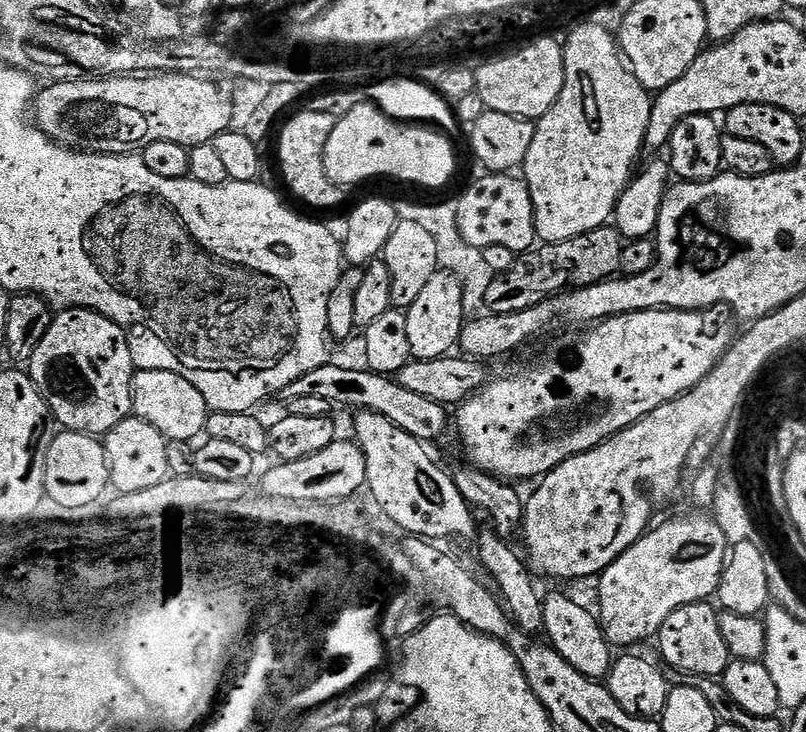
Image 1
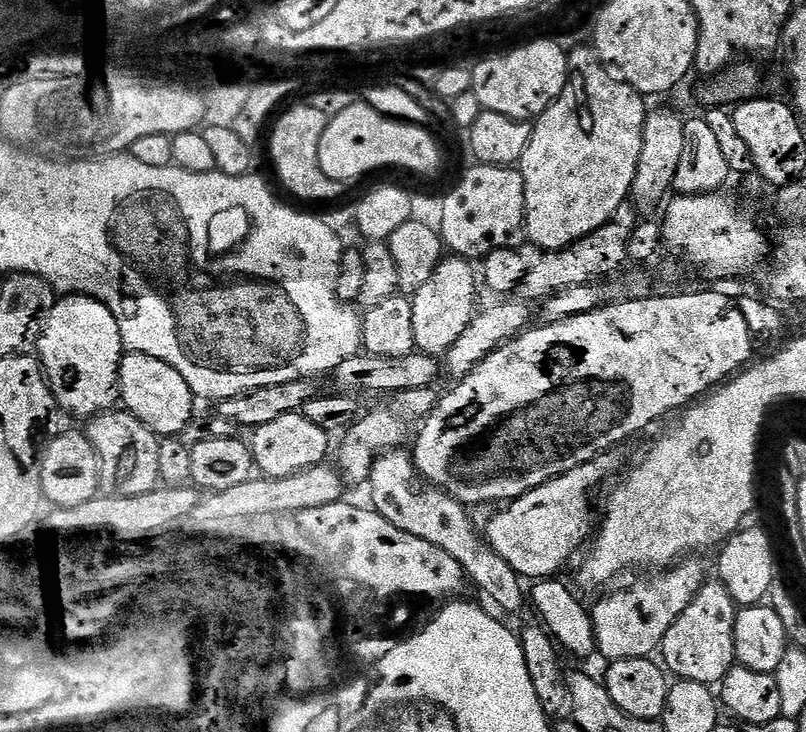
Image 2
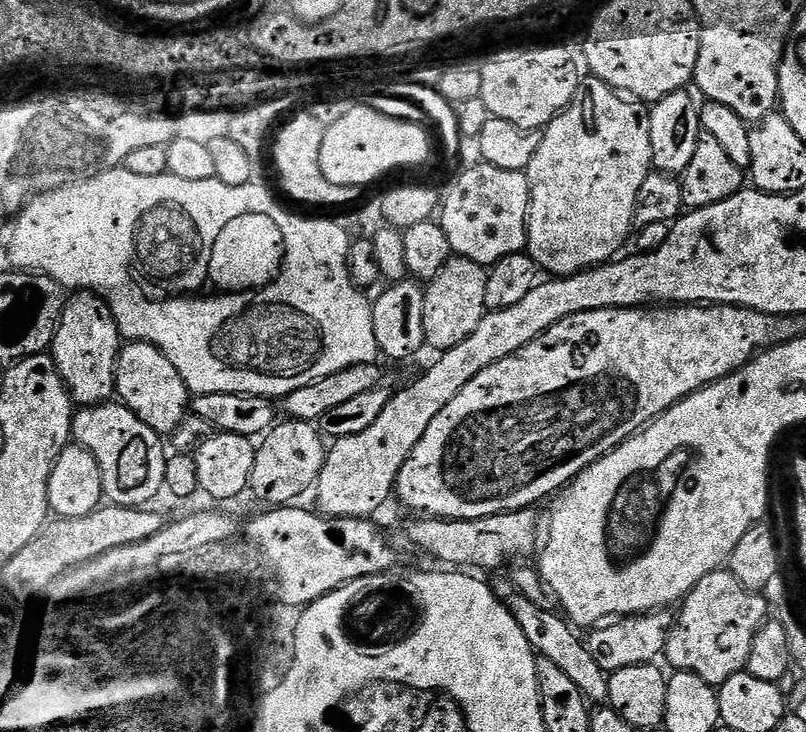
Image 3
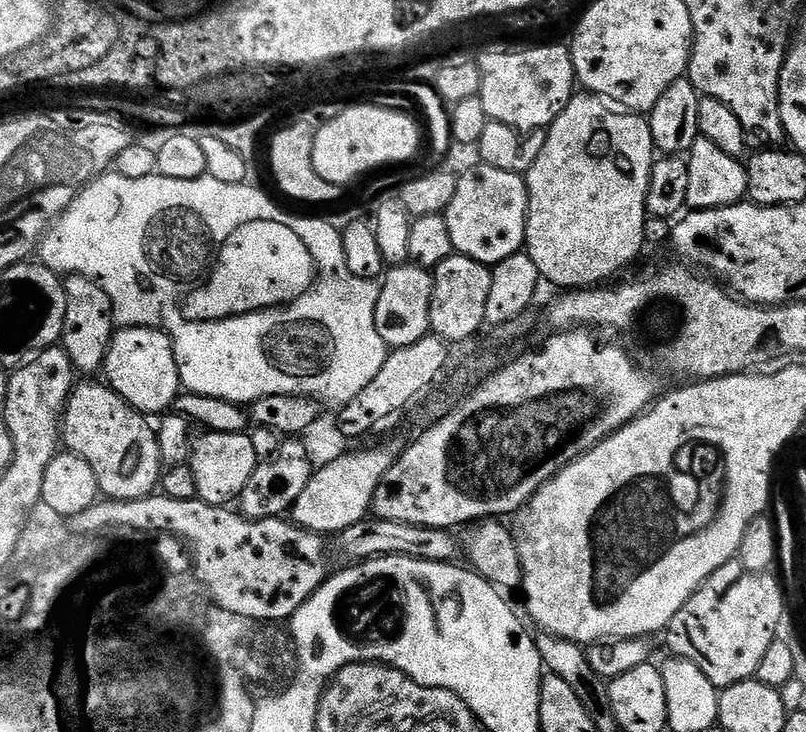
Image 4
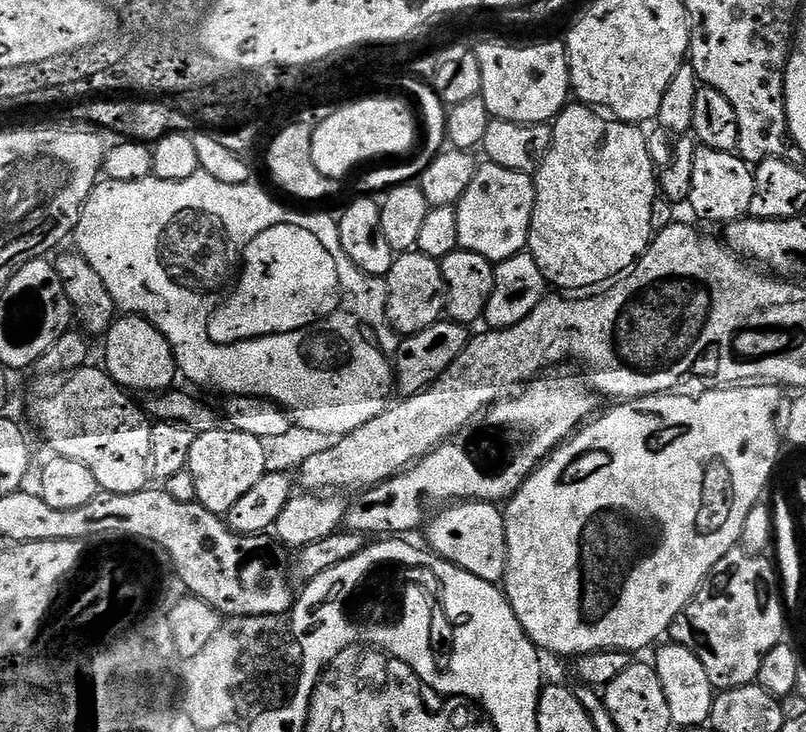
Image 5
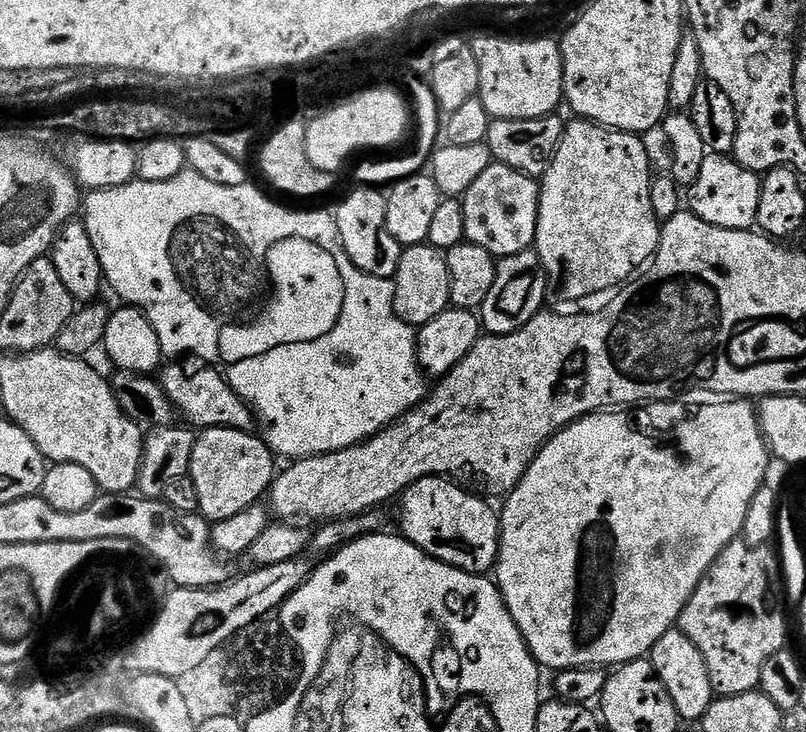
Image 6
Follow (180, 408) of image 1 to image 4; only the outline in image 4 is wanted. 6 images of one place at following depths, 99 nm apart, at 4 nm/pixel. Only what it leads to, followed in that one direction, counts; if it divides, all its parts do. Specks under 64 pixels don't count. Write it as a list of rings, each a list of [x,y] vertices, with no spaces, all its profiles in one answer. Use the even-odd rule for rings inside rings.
[[[120,328],[113,335],[112,345],[108,347],[102,372],[108,375],[108,387],[113,388],[137,412],[167,413],[182,392],[172,340],[158,328]]]

